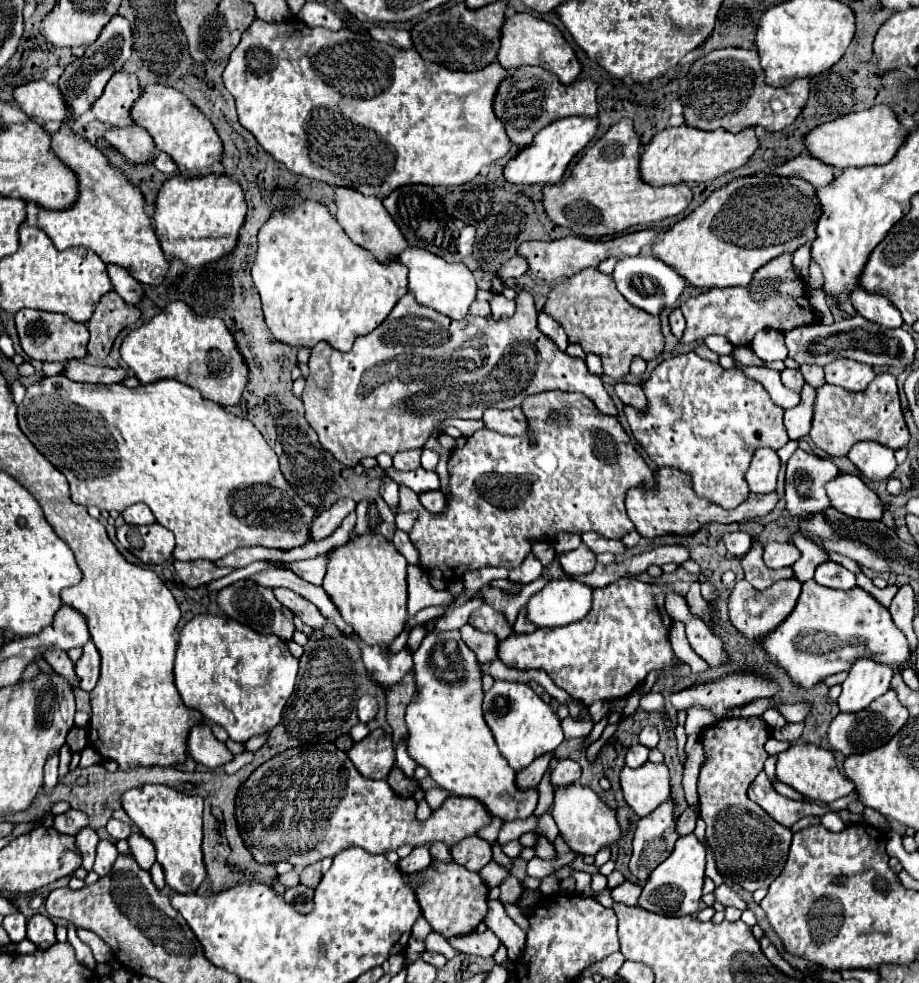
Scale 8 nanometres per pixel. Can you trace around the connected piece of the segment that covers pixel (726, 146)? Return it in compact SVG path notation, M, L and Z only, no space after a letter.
M691 125L667 127L659 131L649 147L641 155L641 179L649 185L677 185L689 181L711 181L723 173L743 167L751 155L757 151L759 139L755 127L743 129L739 133L729 133L723 129L703 131Z

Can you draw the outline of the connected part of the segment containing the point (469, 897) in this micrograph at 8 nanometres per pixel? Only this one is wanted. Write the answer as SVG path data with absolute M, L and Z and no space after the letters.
M433 861L433 869L425 869L421 871L421 875L427 881L417 891L417 903L421 907L421 913L431 923L433 931L437 931L443 937L473 933L487 915L489 889L481 881L481 877L477 873L467 871L465 867L459 867L457 863L437 863L437 861Z

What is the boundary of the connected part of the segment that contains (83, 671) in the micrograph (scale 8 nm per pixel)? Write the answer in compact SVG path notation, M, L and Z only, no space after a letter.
M91 641L83 647L83 655L75 663L75 671L77 671L77 687L91 691L97 685L99 671L101 671L101 657Z

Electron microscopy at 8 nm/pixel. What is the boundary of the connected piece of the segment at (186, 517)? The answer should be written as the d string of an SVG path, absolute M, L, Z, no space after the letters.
M65 375L45 377L45 379L33 383L31 387L27 387L27 395L25 395L23 403L19 403L17 417L19 417L21 431L37 447L37 451L41 451L67 477L73 503L79 503L85 507L99 507L101 511L113 509L117 513L125 511L125 507L131 507L133 503L145 503L153 511L157 523L167 527L169 531L173 531L175 541L177 541L173 557L179 561L195 561L195 559L217 561L217 559L233 553L239 547L263 545L263 547L275 547L275 549L293 549L293 547L305 545L309 541L309 523L313 519L313 509L311 509L311 505L303 503L301 497L297 497L293 493L293 489L289 487L289 483L285 481L285 477L279 471L279 461L277 461L275 451L267 445L267 441L255 429L255 425L247 419L241 419L237 415L223 411L223 407L219 407L217 403L203 399L203 395L197 389L187 387L179 381L165 379L165 381L155 381L149 385L139 385L135 389L129 389L121 383L119 385L93 385L93 383L75 383L75 381L67 379Z

